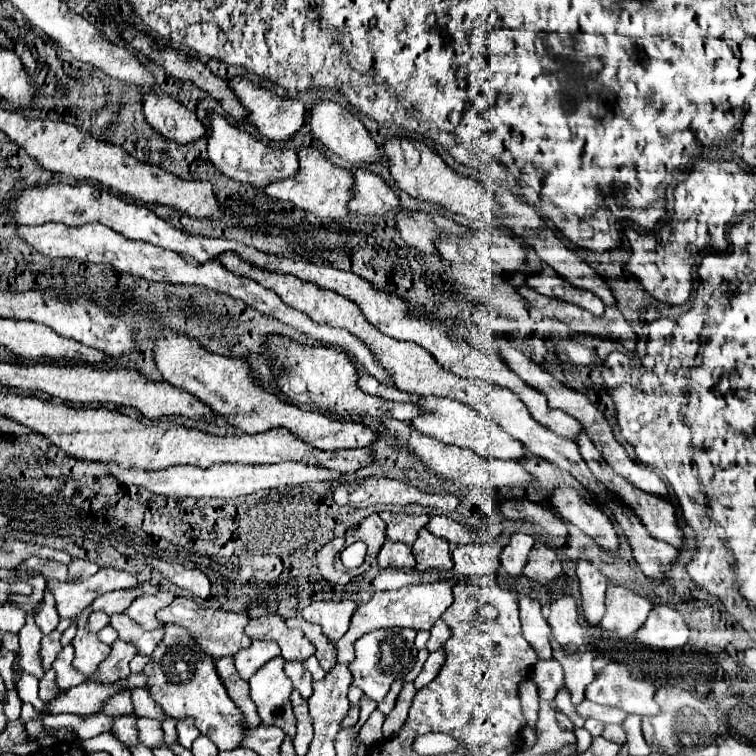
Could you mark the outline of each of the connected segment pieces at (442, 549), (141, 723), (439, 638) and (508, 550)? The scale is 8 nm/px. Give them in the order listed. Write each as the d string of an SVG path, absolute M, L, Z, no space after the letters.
M427 529L419 533L419 539L413 545L413 555L417 559L417 571L429 571L429 569L439 569L439 571L449 571L453 561L451 561L451 549L449 543L431 535Z
M139 717L135 721L135 729L137 729L137 735L139 735L141 745L147 745L147 747L165 745L163 731L161 731L161 725L157 721L151 721L147 717Z
M435 621L435 625L433 625L433 629L431 629L431 639L429 639L429 643L427 643L427 651L437 651L437 649L441 649L443 645L445 645L445 641L449 639L449 635L451 635L451 629L447 627L447 623L445 621Z
M523 533L511 535L511 543L501 553L501 565L509 575L513 575L513 577L523 575L523 565L527 563L527 557L529 557L529 551L533 549L533 543L535 541L529 535L523 535Z

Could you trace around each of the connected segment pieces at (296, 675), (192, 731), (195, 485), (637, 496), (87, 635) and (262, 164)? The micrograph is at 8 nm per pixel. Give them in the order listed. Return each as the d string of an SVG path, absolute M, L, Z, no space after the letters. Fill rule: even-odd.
M285 661L285 673L293 681L293 687L301 693L303 699L309 699L313 695L311 673L307 671L303 661Z
M187 717L187 719L179 719L177 721L177 733L179 733L179 743L185 747L185 749L191 749L191 743L201 735L197 725L195 725L195 719L193 717Z
M107 463L109 471L125 485L139 485L157 495L167 497L223 497L233 499L239 495L249 495L261 489L279 489L279 487L297 487L303 483L323 483L337 481L343 477L339 471L313 467L305 463L279 463L279 465L239 465L239 463L221 463L207 469L195 465L175 465L161 471L143 471L143 469L119 469L115 463Z
M585 433L579 435L579 453L581 453L583 461L589 465L591 473L605 485L607 491L611 491L623 505L627 505L627 507L639 517L639 521L645 525L645 529L651 533L651 537L655 537L655 539L659 539L659 541L665 541L665 543L673 545L675 549L683 549L683 545L685 545L685 535L683 535L681 527L677 525L677 513L675 513L675 507L673 507L671 503L667 503L667 501L663 501L663 499L659 499L659 497L655 497L655 495L643 493L643 491L631 487L629 481L623 481L623 477L619 477L619 475L607 465L607 461L603 461L601 453L595 449L595 445L589 441L589 437L587 437Z
M83 609L79 619L77 619L77 637L73 641L75 647L75 661L73 665L85 673L85 675L93 675L99 669L99 663L103 663L109 657L111 647L101 643L97 633L91 633L87 629L87 619L91 615L91 609Z
M211 113L211 135L209 135L209 159L213 165L227 175L229 179L249 183L257 189L267 187L269 183L295 177L299 169L299 159L293 149L271 149L269 145L263 145L261 141L253 139L249 133L241 133L237 127L233 127L225 117Z

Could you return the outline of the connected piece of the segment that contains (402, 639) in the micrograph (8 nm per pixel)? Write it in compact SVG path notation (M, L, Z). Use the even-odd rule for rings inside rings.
M377 629L375 633L363 635L355 643L355 661L349 665L353 673L353 685L359 687L367 697L383 701L389 685L395 679L403 679L417 661L417 647L413 645L415 631L411 629Z

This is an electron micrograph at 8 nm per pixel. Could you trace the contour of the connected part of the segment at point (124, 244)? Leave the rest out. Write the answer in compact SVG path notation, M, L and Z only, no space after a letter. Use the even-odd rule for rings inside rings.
M43 223L43 225L17 225L15 231L25 243L29 243L35 251L39 251L45 257L51 259L81 259L87 263L105 263L105 265L113 265L113 269L117 269L119 273L127 273L133 277L141 277L147 281L167 281L167 283L187 283L187 285L203 285L207 289L219 291L219 293L227 293L233 299L241 299L245 301L249 307L261 311L263 315L269 315L273 319L279 319L285 325L295 327L297 331L343 349L345 353L353 355L355 361L365 367L373 377L377 377L379 381L383 381L385 385L393 385L391 377L387 375L387 371L375 361L375 357L371 357L371 351L363 345L363 341L359 341L355 335L347 333L345 329L335 329L329 325L315 325L309 317L303 317L303 313L287 307L277 293L261 287L259 283L247 279L247 277L239 277L235 273L229 273L227 269L223 269L223 265L217 265L217 261L207 261L207 263L197 263L197 261L189 261L183 259L179 253L163 249L163 247L155 247L151 243L143 243L143 241L131 241L119 233L115 233L113 229L99 225L99 223L91 223L91 225L79 225L79 227L67 227L63 223Z

